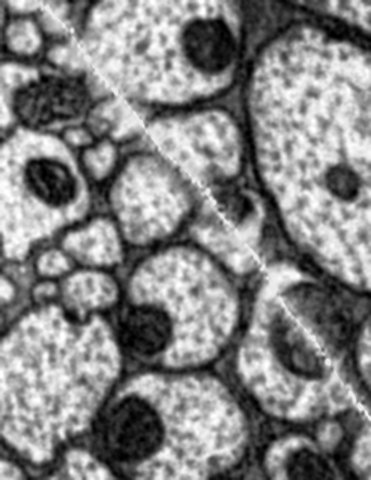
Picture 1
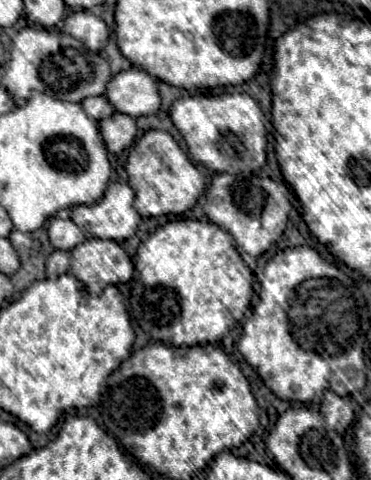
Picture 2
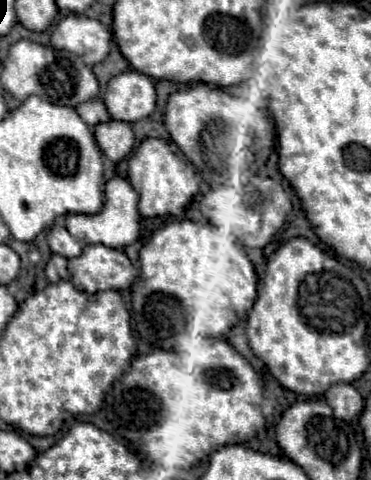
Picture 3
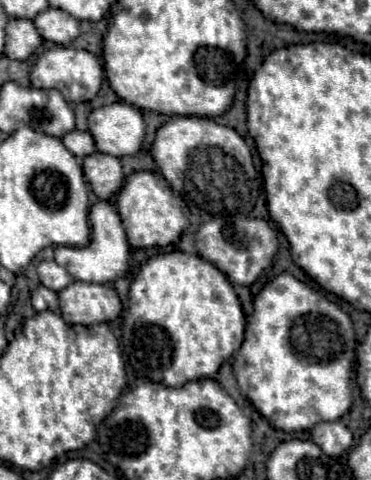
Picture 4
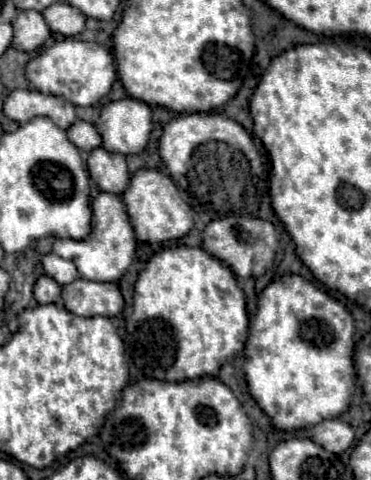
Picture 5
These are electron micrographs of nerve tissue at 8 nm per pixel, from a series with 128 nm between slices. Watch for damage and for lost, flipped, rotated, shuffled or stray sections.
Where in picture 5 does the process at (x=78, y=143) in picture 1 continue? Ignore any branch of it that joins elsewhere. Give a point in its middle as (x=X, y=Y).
(x=84, y=136)

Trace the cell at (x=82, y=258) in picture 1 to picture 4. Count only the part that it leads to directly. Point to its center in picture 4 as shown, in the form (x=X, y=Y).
(x=106, y=260)

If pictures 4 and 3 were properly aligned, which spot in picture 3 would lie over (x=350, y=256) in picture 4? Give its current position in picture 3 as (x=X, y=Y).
(x=364, y=215)

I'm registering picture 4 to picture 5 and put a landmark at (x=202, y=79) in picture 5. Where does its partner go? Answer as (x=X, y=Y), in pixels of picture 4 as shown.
(x=195, y=79)

